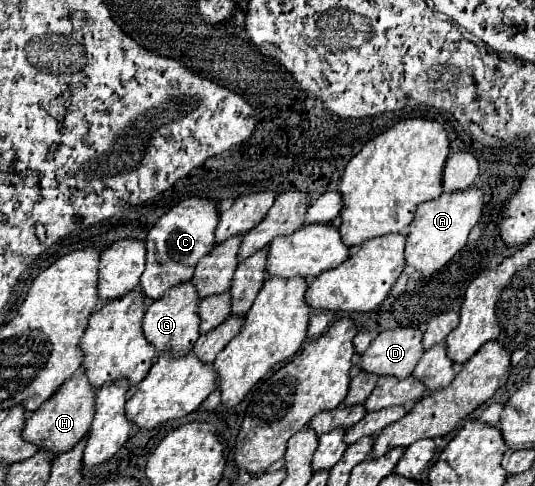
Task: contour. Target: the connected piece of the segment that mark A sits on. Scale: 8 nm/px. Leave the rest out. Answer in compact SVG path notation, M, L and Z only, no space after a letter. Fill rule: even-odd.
M477 188L453 194L441 194L437 200L419 204L405 242L405 264L415 268L421 274L421 278L429 278L467 244L471 228L481 218L481 208L483 208L483 192Z

